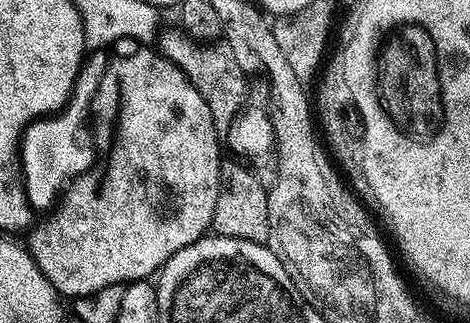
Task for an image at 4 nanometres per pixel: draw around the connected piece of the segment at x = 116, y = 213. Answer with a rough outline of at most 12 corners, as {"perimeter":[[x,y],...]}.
{"perimeter":[[155,48],[109,60],[98,156],[31,226],[68,299],[211,230],[222,137]]}

